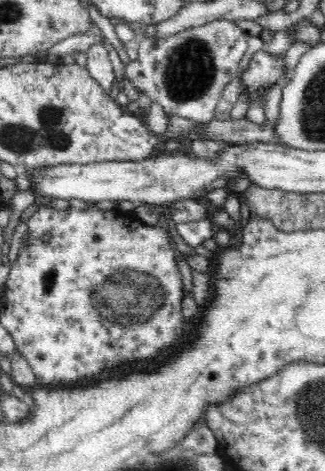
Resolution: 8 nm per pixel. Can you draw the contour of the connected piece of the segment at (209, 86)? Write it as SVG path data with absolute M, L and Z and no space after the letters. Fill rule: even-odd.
M215 19L202 26L176 31L168 35L168 40L144 37L136 48L138 60L126 65L126 76L136 88L140 88L140 96L146 94L154 102L160 102L168 117L208 123L215 118L217 102L224 87L238 78L248 38L248 33L229 19ZM178 98L180 102L196 104L178 104Z

